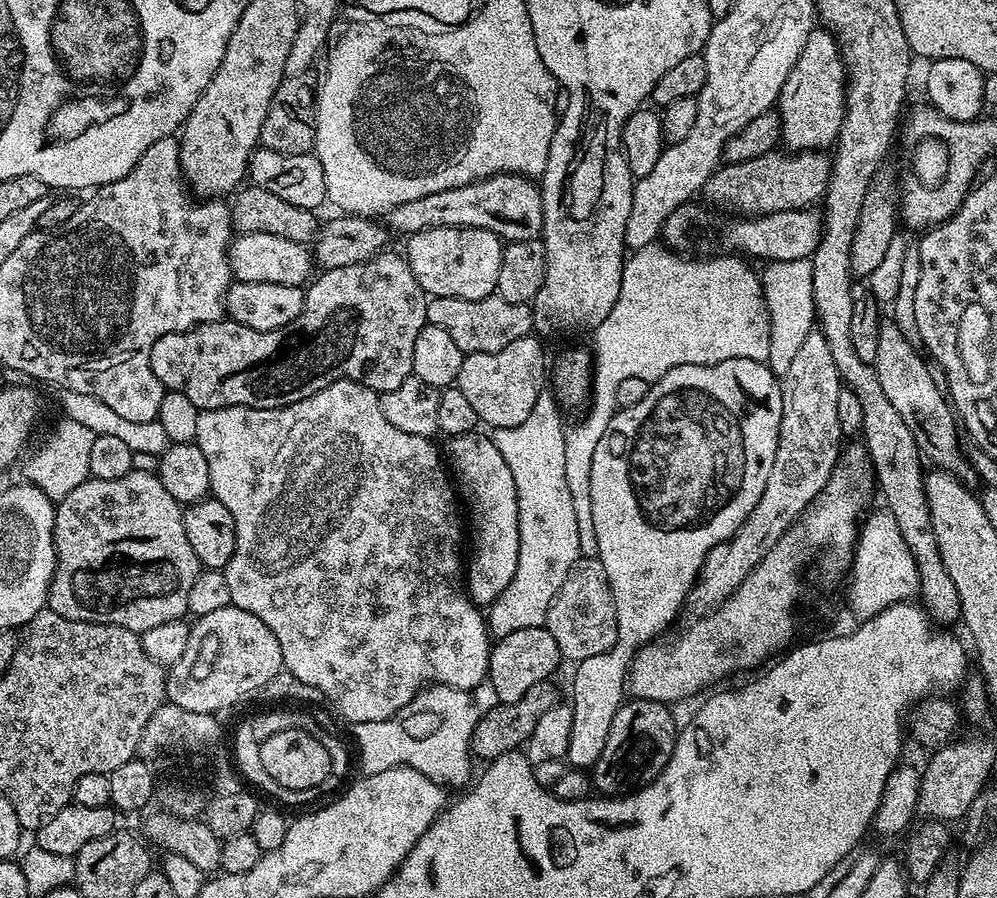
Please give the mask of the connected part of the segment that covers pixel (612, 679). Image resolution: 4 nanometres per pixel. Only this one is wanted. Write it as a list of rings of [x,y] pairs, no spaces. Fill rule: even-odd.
[[[611,649],[606,654],[594,654],[594,658],[586,658],[575,665],[570,697],[574,726],[570,726],[570,746],[566,757],[573,769],[590,770],[598,762],[602,746],[606,746],[606,738],[610,738],[610,722],[614,722],[614,714],[618,714],[621,704],[625,703],[628,669],[632,662],[630,658],[620,658]]]

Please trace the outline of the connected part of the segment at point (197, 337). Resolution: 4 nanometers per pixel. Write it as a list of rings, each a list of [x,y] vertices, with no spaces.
[[[385,250],[366,262],[358,262],[352,266],[342,266],[341,268],[330,268],[321,271],[307,285],[302,314],[298,314],[298,318],[292,324],[282,326],[278,330],[255,332],[250,330],[250,326],[233,324],[231,320],[221,318],[209,324],[197,324],[195,328],[190,328],[186,332],[167,332],[165,336],[158,338],[158,342],[154,342],[154,346],[150,350],[150,370],[154,370],[154,378],[158,378],[158,382],[165,390],[184,394],[186,398],[190,398],[190,402],[199,410],[205,408],[229,408],[230,406],[281,408],[287,404],[302,402],[302,398],[310,398],[310,394],[318,394],[318,390],[330,386],[330,382],[338,382],[339,380],[353,380],[378,394],[402,386],[402,382],[406,382],[406,378],[412,375],[414,342],[418,342],[418,334],[424,328],[424,325],[428,323],[426,306],[430,297],[427,292],[422,290],[418,278],[414,278],[407,259],[401,253],[399,256],[398,253],[392,251]]]

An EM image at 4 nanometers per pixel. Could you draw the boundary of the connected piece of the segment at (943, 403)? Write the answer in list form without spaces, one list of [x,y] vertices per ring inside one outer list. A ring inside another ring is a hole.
[[[885,319],[878,330],[878,354],[874,365],[878,382],[886,398],[890,398],[894,410],[898,410],[902,422],[906,422],[910,434],[914,434],[914,442],[919,446],[921,453],[929,461],[932,459],[937,469],[949,472],[963,484],[975,485],[978,480],[976,472],[968,461],[965,449],[960,449],[962,432],[958,427],[958,417],[945,389],[932,376],[933,369],[929,361],[922,352],[920,357],[919,351],[921,352],[921,349],[908,340],[902,330],[898,330],[895,320]]]

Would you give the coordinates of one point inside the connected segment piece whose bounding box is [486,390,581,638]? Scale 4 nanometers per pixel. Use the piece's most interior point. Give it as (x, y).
(535, 450)

